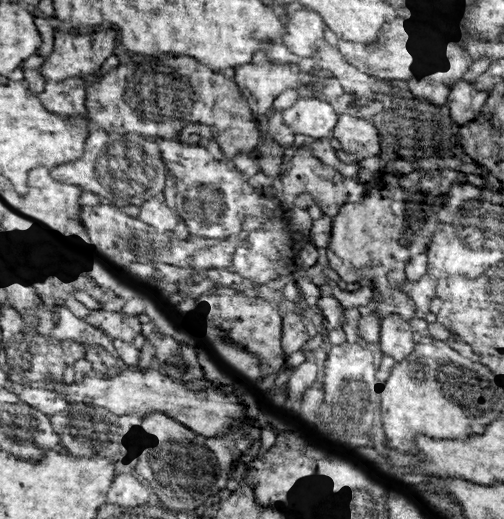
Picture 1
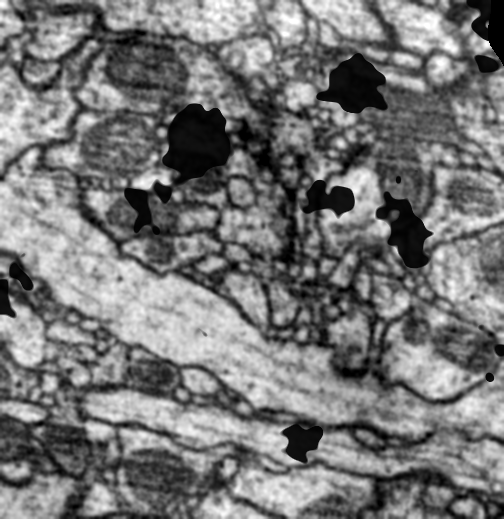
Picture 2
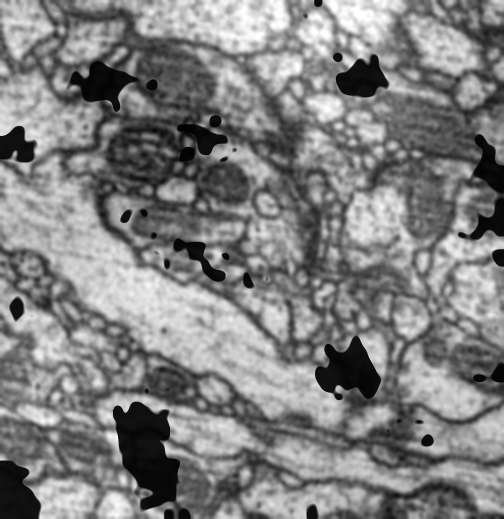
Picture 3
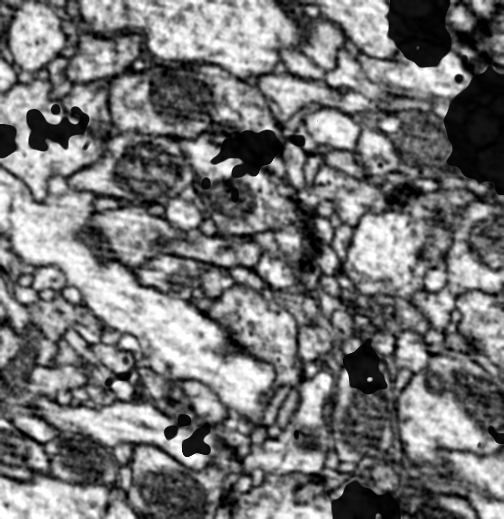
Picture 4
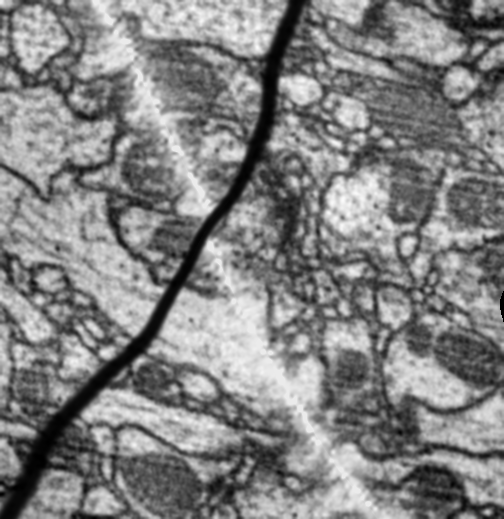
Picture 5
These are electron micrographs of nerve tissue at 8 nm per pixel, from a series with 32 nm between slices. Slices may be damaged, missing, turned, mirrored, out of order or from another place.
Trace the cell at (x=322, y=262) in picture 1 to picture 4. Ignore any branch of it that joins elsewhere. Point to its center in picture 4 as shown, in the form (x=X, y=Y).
(x=330, y=285)

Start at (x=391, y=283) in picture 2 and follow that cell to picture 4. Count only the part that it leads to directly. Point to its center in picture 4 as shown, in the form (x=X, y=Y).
(x=411, y=354)

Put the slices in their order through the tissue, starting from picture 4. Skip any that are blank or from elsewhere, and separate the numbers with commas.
4, 1, 5, 3, 2

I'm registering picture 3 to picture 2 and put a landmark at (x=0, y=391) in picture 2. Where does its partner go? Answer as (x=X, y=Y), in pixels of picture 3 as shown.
(x=18, y=393)

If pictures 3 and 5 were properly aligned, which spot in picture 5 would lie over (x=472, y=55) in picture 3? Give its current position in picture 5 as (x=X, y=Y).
(x=462, y=45)

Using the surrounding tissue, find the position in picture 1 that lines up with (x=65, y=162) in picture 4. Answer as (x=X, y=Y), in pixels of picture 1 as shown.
(x=45, y=156)

